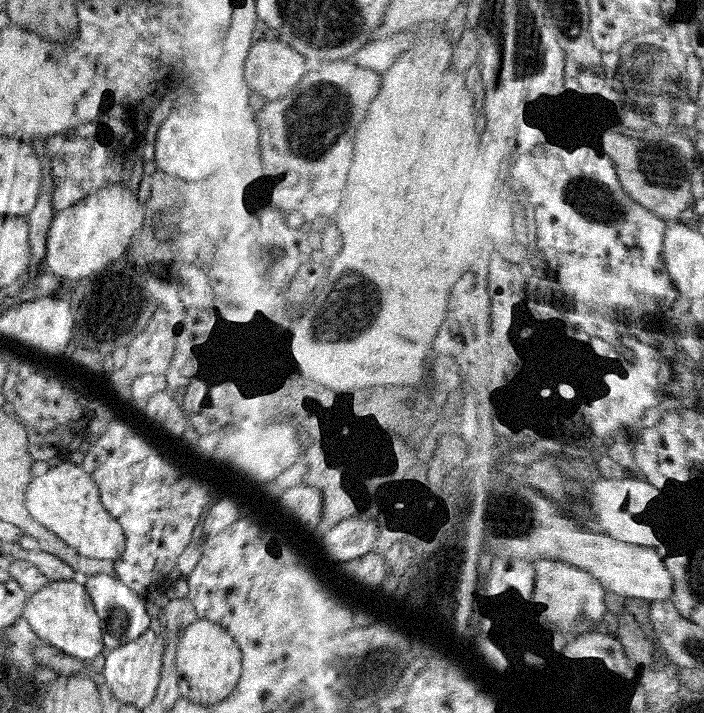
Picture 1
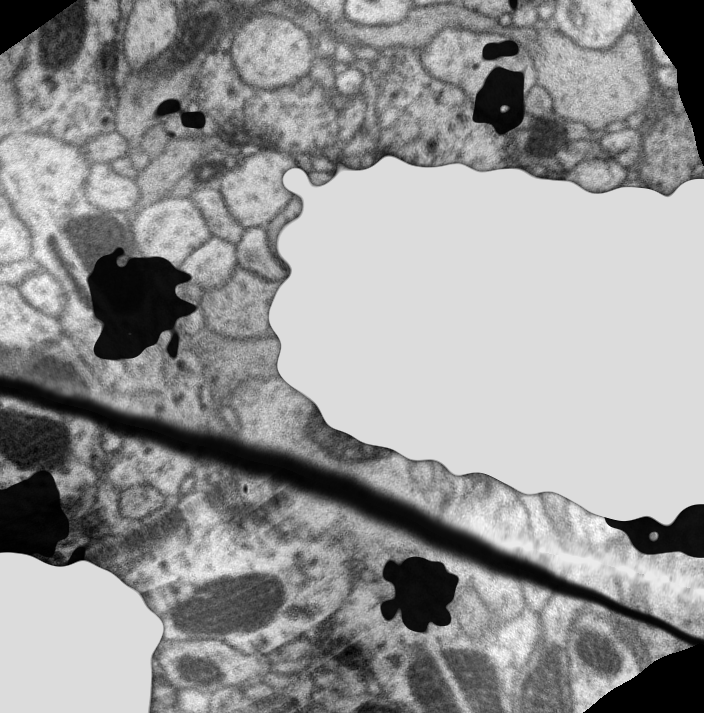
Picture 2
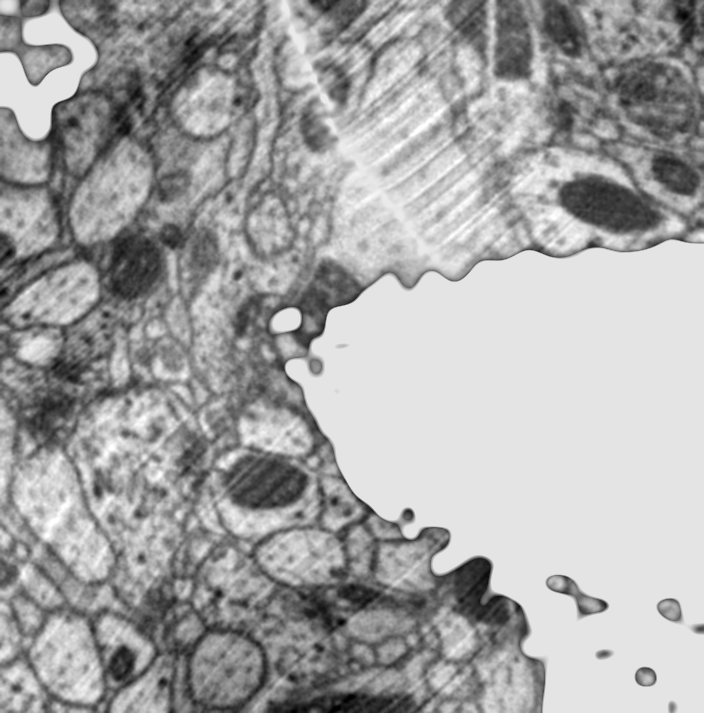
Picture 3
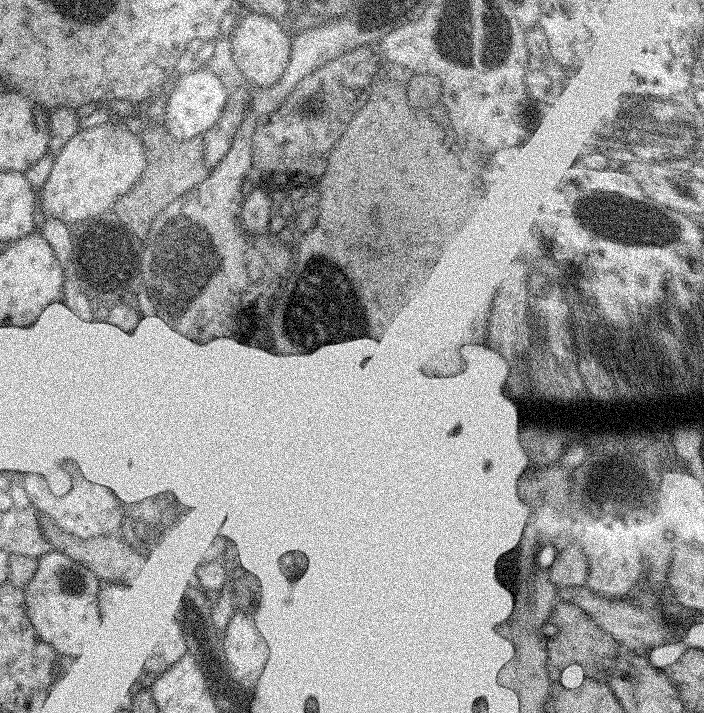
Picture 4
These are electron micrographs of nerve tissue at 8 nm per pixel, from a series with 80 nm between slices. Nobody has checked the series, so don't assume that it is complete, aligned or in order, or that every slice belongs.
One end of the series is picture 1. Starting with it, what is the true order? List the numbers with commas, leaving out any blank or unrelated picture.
1, 3, 2, 4

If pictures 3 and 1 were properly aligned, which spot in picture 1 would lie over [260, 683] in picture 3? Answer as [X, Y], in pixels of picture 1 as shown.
[240, 679]

